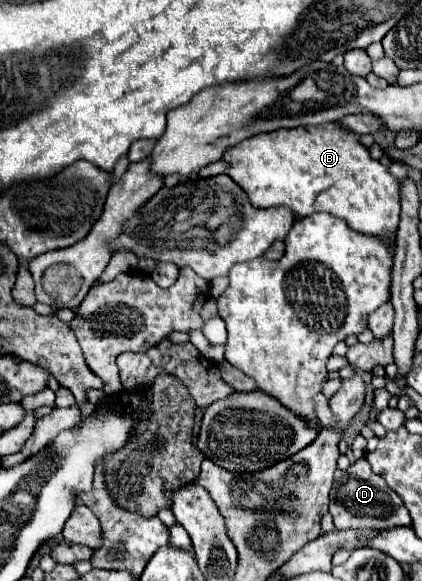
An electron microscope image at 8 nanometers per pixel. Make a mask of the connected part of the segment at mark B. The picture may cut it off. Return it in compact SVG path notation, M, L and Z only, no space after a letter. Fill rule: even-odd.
M325 123L321 127L281 129L255 139L245 139L237 147L225 151L223 161L229 163L227 175L247 191L253 207L287 205L297 217L307 217L315 211L325 211L347 221L347 225L359 233L391 235L399 223L399 181L387 171L385 165L369 157L367 147L359 141L359 135L341 127L339 123Z

